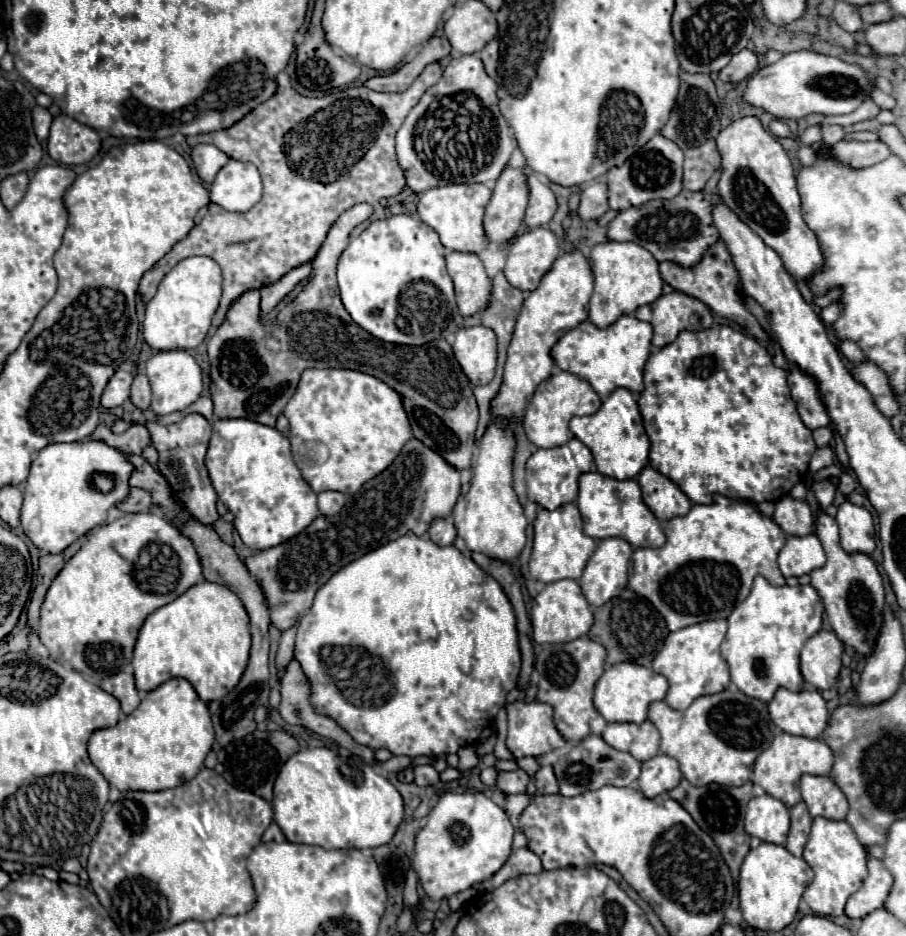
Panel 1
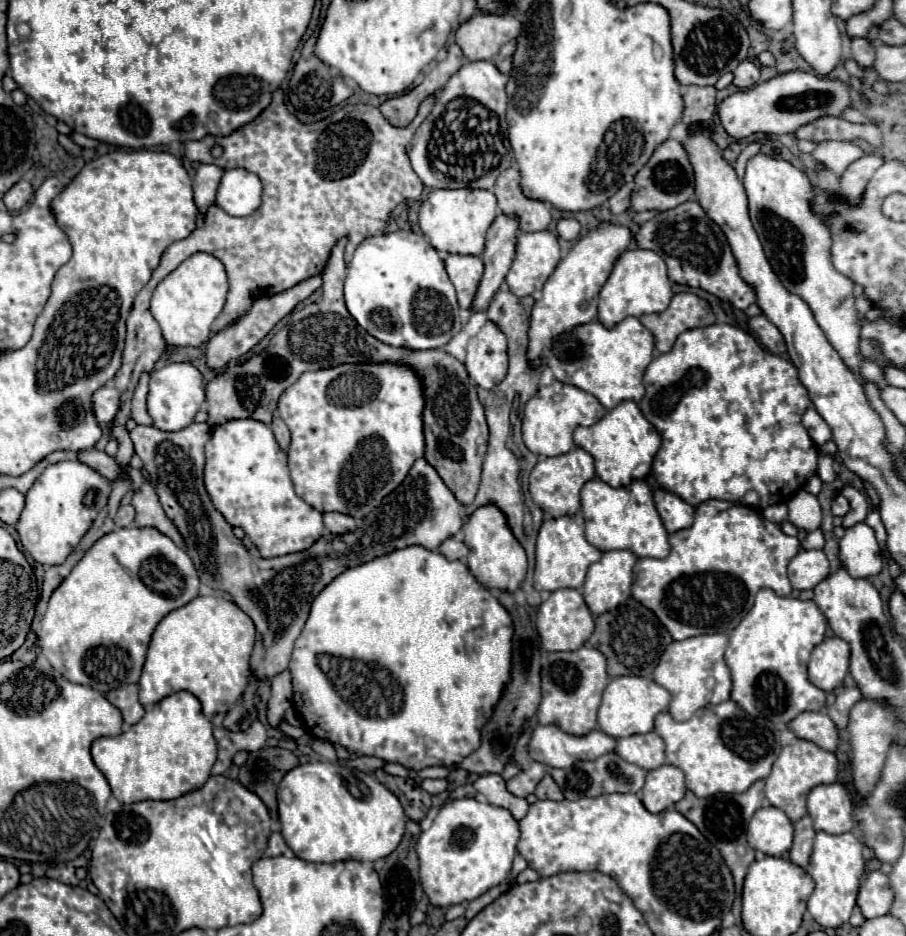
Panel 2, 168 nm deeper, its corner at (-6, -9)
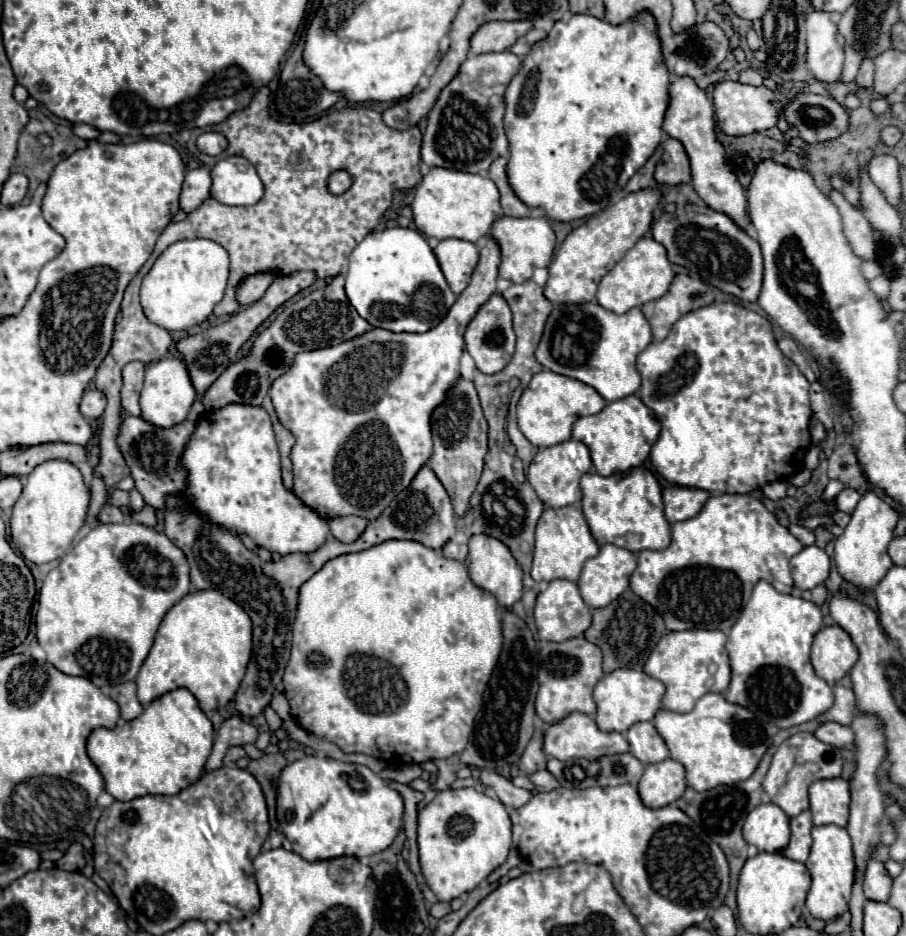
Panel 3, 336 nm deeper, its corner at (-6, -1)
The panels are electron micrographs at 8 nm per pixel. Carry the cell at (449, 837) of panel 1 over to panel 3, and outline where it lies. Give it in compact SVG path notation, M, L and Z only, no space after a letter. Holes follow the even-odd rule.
M477 788L441 790L419 812L419 862L429 890L439 902L471 892L495 868L499 868L511 850L511 820L501 800L491 798Z

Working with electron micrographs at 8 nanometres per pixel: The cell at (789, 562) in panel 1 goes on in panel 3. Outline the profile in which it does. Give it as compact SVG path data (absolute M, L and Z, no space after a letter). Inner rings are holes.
M807 546L791 558L791 576L799 590L811 590L829 576L831 560L823 548Z

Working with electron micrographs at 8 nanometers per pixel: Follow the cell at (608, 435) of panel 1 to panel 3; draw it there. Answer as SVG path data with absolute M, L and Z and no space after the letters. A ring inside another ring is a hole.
M637 396L609 402L599 414L583 416L573 424L573 438L589 448L593 466L601 476L627 472L629 468L641 466L649 456L649 450L655 444L657 436L659 420L655 420L655 414Z

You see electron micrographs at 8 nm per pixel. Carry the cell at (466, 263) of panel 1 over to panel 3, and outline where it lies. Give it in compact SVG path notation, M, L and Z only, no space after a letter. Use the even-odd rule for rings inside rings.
M447 238L447 240L441 240L433 252L437 256L441 272L445 274L451 290L455 294L461 294L467 288L471 274L477 266L477 260L479 260L477 246L467 240Z

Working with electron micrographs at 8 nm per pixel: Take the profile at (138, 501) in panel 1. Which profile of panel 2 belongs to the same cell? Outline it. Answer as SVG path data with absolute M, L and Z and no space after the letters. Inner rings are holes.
M123 504L115 516L115 524L117 528L127 528L127 526L133 526L135 522L135 508L133 504Z

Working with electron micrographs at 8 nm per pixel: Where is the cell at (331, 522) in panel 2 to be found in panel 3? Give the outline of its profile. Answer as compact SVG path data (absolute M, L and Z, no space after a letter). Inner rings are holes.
M343 516L343 518L335 518L329 522L329 528L331 528L331 534L339 540L339 542L355 542L363 530L367 528L367 520L359 518L359 516Z

